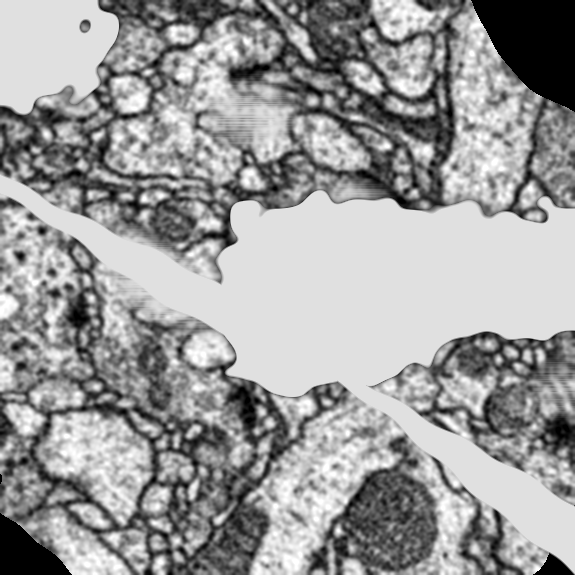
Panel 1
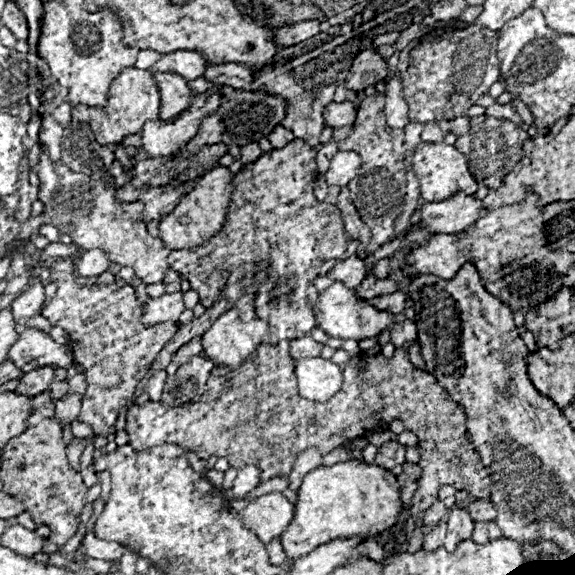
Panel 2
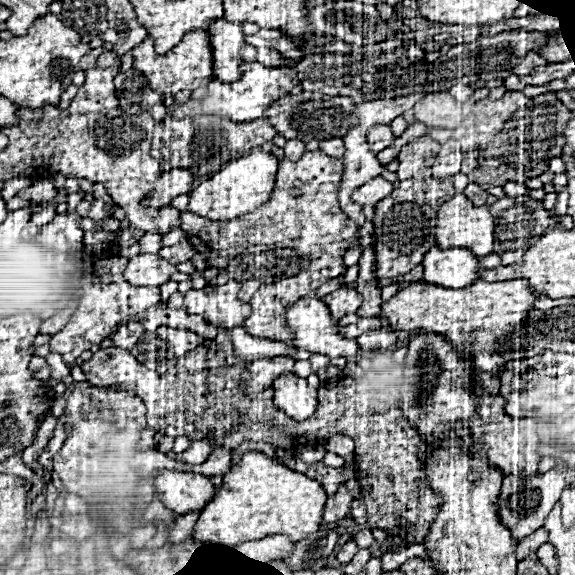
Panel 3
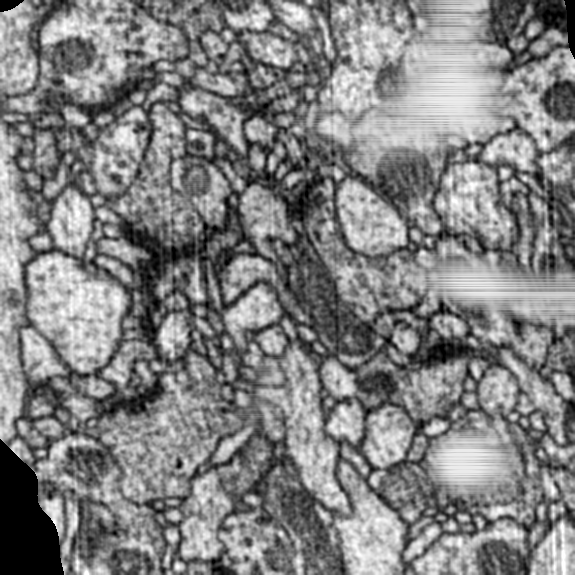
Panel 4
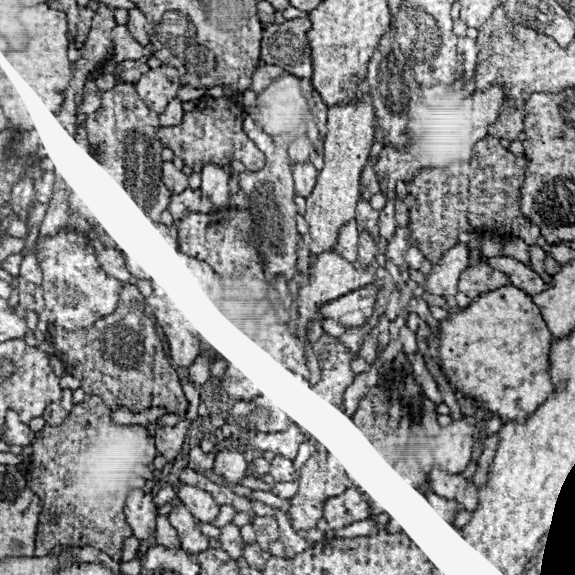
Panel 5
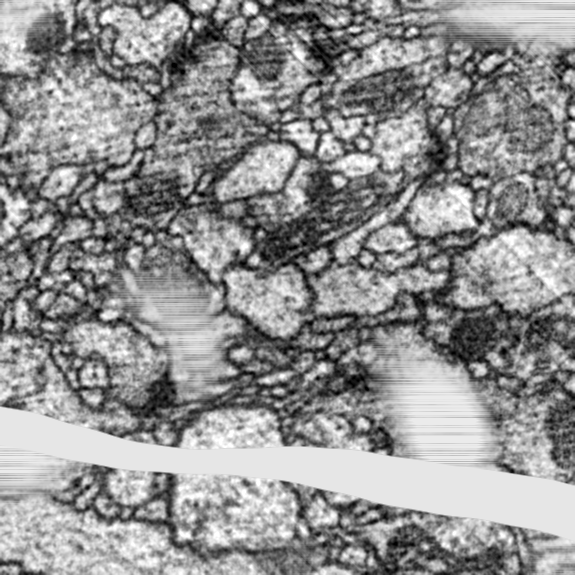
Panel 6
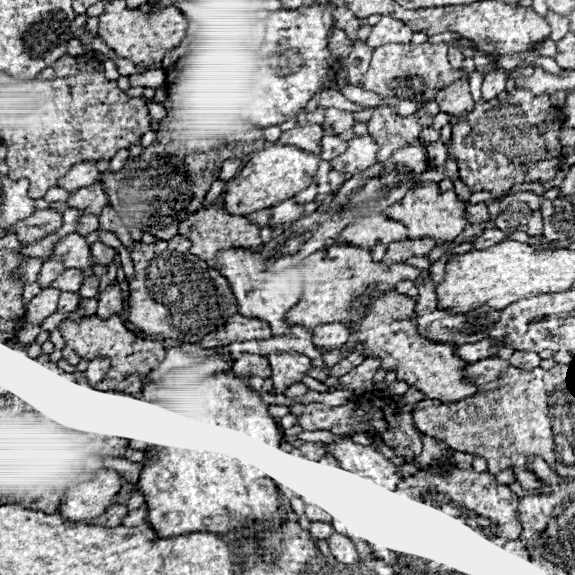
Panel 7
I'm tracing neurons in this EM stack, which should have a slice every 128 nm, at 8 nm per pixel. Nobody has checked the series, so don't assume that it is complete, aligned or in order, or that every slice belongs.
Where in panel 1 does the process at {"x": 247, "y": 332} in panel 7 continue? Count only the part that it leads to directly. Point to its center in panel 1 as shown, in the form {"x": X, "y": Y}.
{"x": 179, "y": 224}

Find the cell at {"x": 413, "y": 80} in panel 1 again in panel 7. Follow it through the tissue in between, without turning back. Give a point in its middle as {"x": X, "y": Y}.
{"x": 144, "y": 38}

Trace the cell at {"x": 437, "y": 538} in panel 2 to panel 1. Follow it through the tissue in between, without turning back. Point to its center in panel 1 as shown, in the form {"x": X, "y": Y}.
{"x": 89, "y": 514}

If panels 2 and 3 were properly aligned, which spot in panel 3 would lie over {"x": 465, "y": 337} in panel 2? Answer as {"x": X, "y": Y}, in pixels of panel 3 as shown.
{"x": 440, "y": 391}

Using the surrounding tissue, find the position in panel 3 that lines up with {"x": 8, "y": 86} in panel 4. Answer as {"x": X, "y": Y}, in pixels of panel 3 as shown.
{"x": 21, "y": 505}

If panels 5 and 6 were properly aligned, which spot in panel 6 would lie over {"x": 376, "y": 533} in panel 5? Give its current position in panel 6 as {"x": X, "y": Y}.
{"x": 80, "y": 417}

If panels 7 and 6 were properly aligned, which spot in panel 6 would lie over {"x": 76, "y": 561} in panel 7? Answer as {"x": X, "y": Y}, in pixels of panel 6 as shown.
{"x": 87, "y": 550}

